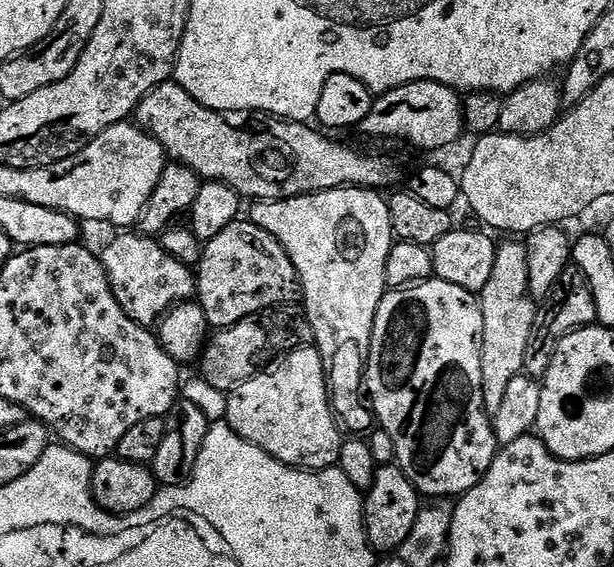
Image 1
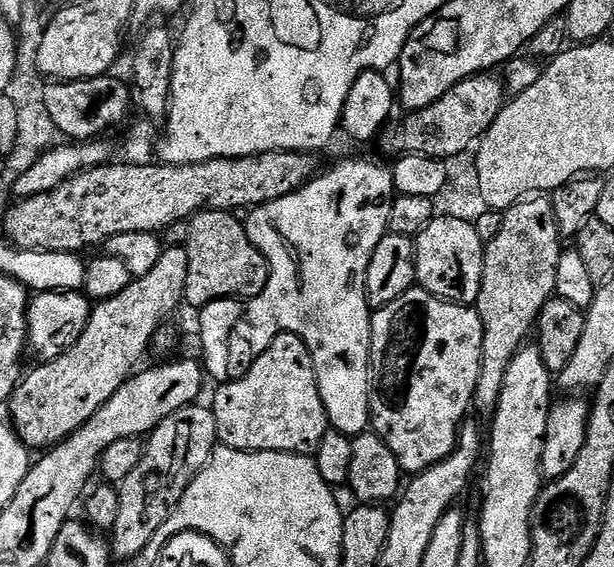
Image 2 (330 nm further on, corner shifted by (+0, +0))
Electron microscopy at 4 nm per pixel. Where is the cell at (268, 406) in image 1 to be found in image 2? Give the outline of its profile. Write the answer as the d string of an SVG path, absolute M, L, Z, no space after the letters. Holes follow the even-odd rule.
M282 332L272 339L272 345L250 366L242 378L215 389L216 397L210 407L216 419L216 438L223 447L243 452L298 452L314 454L322 438L330 430L326 406L316 381L316 367L312 351L304 345L304 339L292 332Z

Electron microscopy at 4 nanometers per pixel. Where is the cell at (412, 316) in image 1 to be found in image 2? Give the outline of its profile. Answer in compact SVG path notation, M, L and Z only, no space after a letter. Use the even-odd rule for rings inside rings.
M413 286L402 298L390 302L384 308L377 308L372 313L372 419L371 427L384 439L386 446L398 458L401 469L408 474L419 474L427 468L433 468L438 462L456 451L456 442L460 438L460 429L466 423L468 408L473 407L478 378L480 377L480 363L482 362L482 342L484 341L484 327L482 318L476 313L475 307L467 304L453 304L450 300L430 294L424 288Z

